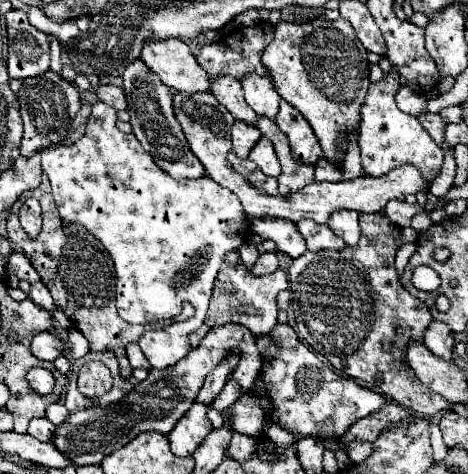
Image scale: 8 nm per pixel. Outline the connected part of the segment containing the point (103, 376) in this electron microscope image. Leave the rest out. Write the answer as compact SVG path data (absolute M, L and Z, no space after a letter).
M97 360L83 364L77 374L79 392L85 394L87 398L95 398L95 396L105 394L111 388L111 384L113 384L113 378L111 378L109 368Z

